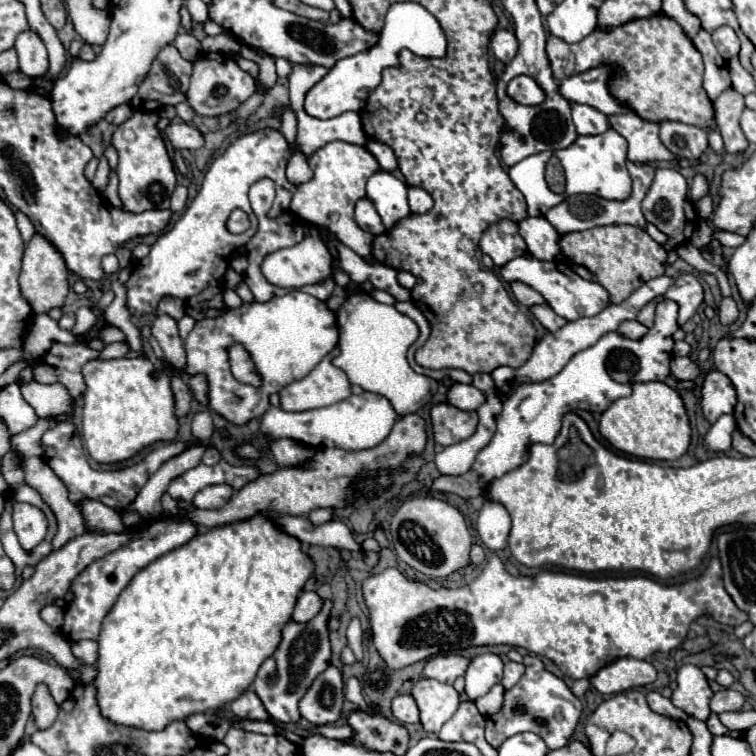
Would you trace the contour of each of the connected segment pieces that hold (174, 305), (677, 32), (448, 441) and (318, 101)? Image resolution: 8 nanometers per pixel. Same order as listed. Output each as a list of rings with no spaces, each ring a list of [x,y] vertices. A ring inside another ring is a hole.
[[[164,297],[158,305],[158,313],[166,313],[178,321],[184,317],[184,301],[180,301],[176,297]]]
[[[666,15],[636,19],[608,33],[592,31],[588,37],[574,45],[568,45],[562,39],[550,35],[546,53],[552,65],[552,73],[558,81],[600,63],[610,61],[618,65],[622,77],[616,79],[610,89],[622,103],[628,103],[628,107],[632,107],[646,121],[682,121],[700,129],[716,129],[714,107],[702,87],[704,65],[700,51],[696,51],[680,25]]]
[[[438,403],[430,411],[434,441],[448,447],[468,439],[478,425],[476,411],[462,411],[450,403]]]
[[[412,1],[392,3],[386,13],[386,25],[380,33],[378,43],[362,53],[340,59],[328,71],[328,75],[306,93],[306,103],[304,103],[306,113],[318,119],[330,119],[344,111],[362,111],[368,95],[380,85],[382,71],[388,67],[400,67],[400,61],[398,61],[400,49],[410,49],[418,57],[440,59],[446,55],[446,47],[448,47],[446,35],[438,19],[428,9]]]

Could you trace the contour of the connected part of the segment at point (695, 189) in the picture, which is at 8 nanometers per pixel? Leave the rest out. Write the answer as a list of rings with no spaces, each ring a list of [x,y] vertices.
[[[696,173],[694,181],[692,181],[692,187],[690,187],[691,200],[693,202],[698,201],[704,195],[704,183],[706,183],[706,177],[702,173]]]

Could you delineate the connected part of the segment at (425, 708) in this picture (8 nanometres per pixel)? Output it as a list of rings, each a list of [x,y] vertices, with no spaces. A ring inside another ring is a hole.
[[[422,677],[412,687],[412,697],[418,703],[420,721],[428,733],[438,733],[460,705],[460,695],[452,685],[428,677]]]

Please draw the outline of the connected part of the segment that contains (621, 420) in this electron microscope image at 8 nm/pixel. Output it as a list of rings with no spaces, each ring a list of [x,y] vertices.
[[[660,381],[636,383],[632,395],[616,399],[600,419],[600,435],[618,451],[652,461],[674,461],[690,445],[690,423],[684,403],[672,387]]]

